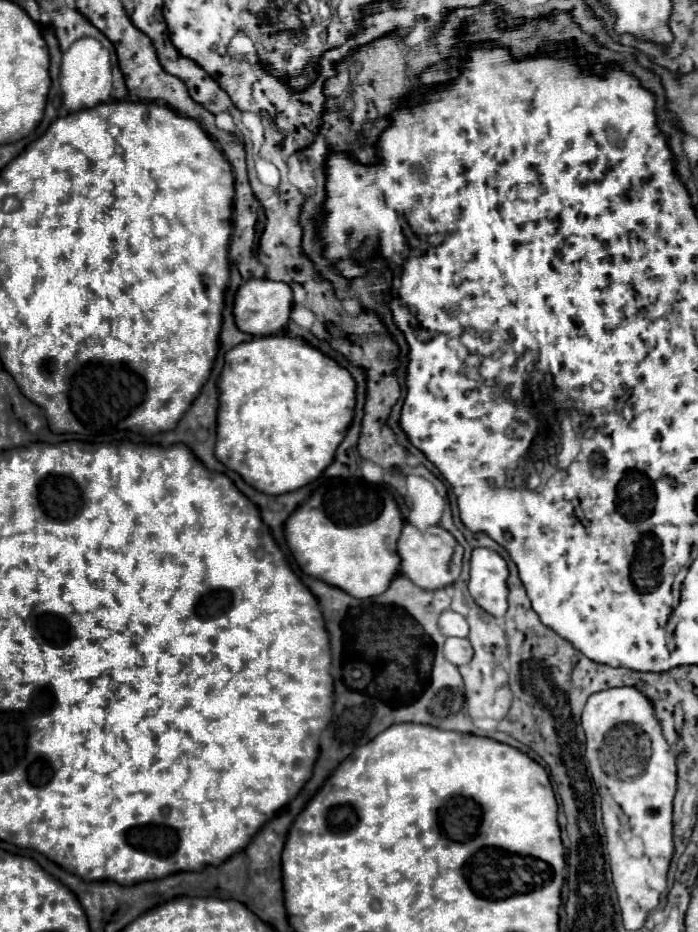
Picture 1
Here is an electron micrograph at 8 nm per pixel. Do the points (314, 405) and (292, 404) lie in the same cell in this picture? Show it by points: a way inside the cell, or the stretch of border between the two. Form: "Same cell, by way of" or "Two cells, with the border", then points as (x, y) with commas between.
Same cell, by way of (305, 409)

